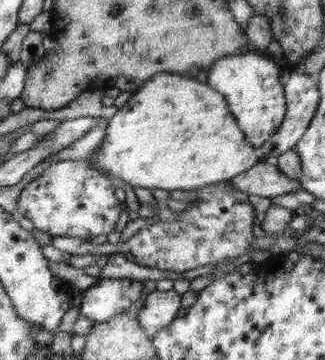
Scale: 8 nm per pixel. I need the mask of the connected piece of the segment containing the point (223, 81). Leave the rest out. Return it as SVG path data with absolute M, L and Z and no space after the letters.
M262 52L228 55L216 60L208 69L208 85L228 95L232 114L236 115L236 119L240 119L244 135L248 135L248 141L256 149L275 137L276 130L280 129L286 119L284 111L287 111L287 101L284 101L284 91L280 83L280 69L272 59L262 57Z

